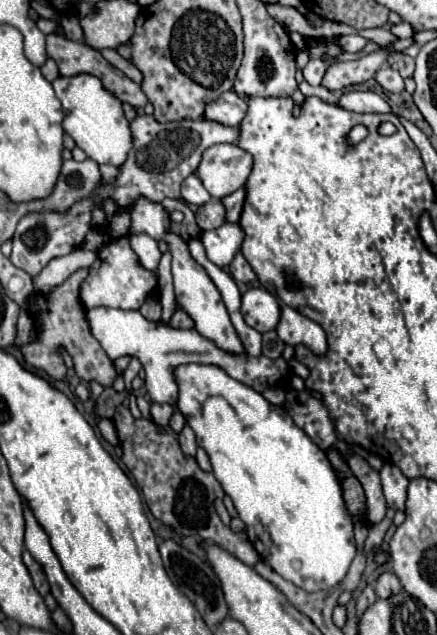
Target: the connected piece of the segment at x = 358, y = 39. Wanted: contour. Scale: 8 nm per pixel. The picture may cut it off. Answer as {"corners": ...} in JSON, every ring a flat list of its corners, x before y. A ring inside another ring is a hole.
{"corners":[[346,35,346,37,338,39,338,41,340,41,340,45,344,47,346,53,356,53,368,43,368,39,364,39,362,35]]}

